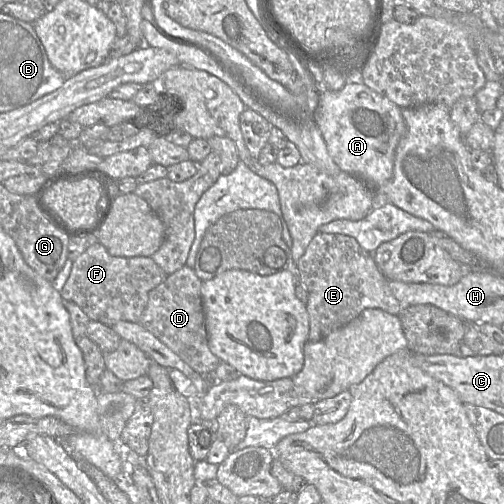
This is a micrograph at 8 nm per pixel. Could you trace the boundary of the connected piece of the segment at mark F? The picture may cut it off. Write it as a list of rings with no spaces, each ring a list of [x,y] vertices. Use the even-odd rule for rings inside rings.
[[[97,242],[73,261],[72,271],[60,294],[64,300],[76,303],[92,321],[110,327],[118,321],[140,323],[149,292],[167,276],[151,257],[112,256]]]

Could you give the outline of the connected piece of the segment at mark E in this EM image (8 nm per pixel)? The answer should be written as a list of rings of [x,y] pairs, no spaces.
[[[318,232],[298,261],[300,281],[308,292],[309,341],[320,341],[357,318],[365,309],[380,309],[392,315],[401,312],[389,280],[377,267],[373,254],[343,234]]]

